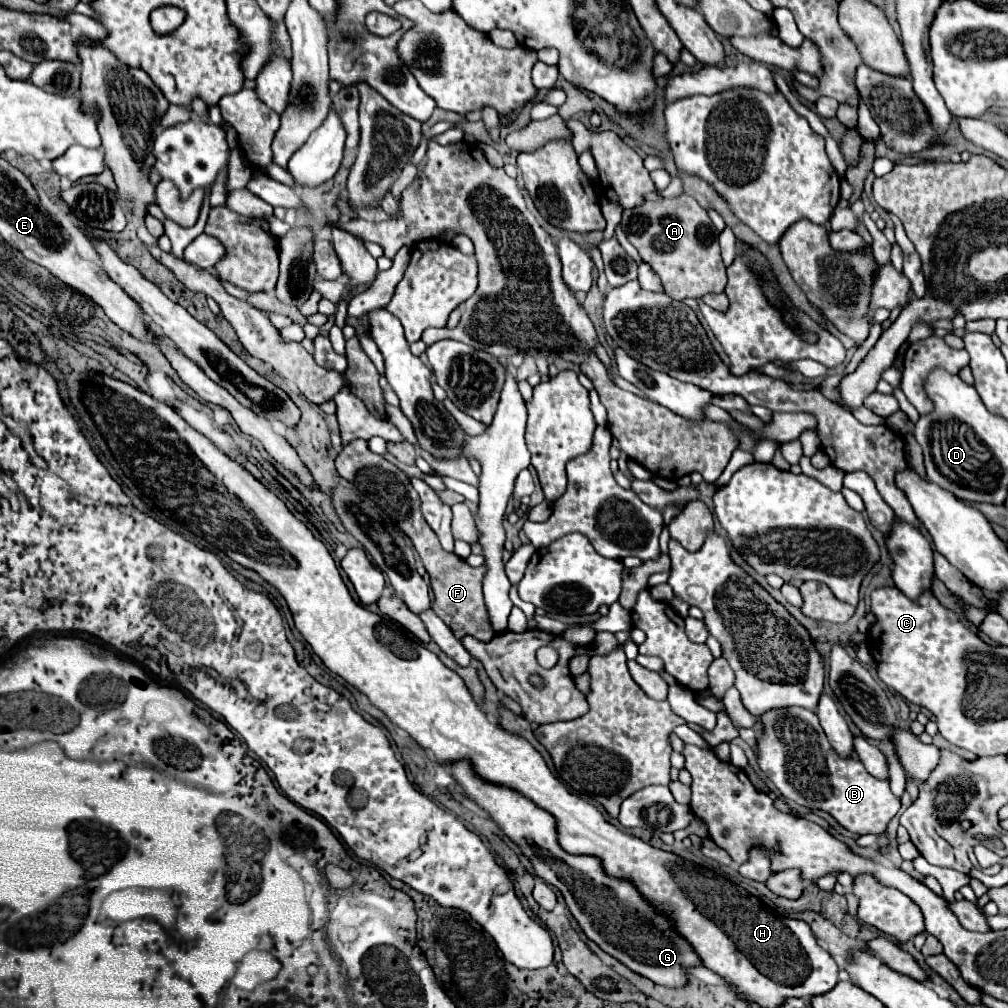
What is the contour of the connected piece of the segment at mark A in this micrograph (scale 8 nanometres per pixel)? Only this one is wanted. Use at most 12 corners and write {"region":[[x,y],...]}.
{"region":[[681,194],[619,226],[673,300],[725,290],[719,230]]}

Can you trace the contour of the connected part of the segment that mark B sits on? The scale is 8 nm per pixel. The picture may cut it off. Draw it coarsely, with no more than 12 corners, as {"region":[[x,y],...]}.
{"region":[[817,714],[761,716],[759,768],[855,834],[897,814],[889,780],[843,760]]}

